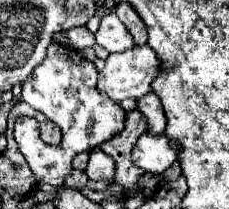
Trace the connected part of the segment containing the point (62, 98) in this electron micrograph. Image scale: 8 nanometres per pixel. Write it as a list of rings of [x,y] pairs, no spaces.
[[[53,43],[47,49],[45,61],[37,65],[33,73],[23,81],[21,99],[33,109],[41,111],[61,129],[61,147],[71,149],[75,155],[99,147],[109,137],[121,133],[125,127],[125,111],[119,103],[97,91],[97,77],[99,71],[95,65],[87,61],[79,51]]]

